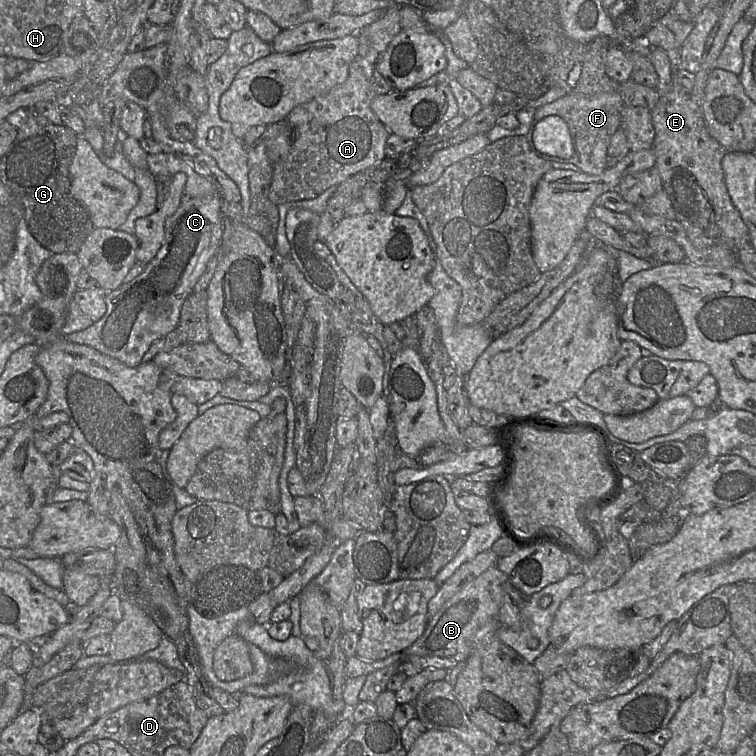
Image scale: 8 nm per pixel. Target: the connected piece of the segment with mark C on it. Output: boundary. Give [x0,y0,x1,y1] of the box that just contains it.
[65,195,223,367]

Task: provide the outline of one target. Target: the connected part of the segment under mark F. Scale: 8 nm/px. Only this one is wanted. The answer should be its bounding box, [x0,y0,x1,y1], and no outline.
[531,91,623,175]

